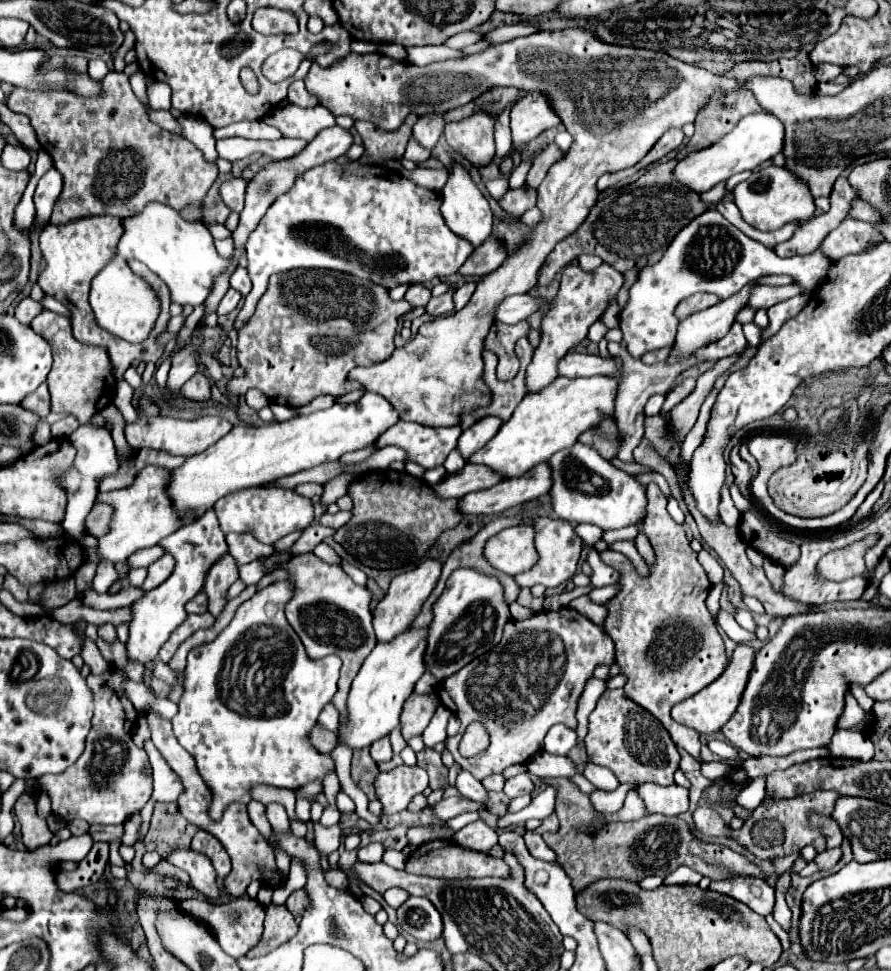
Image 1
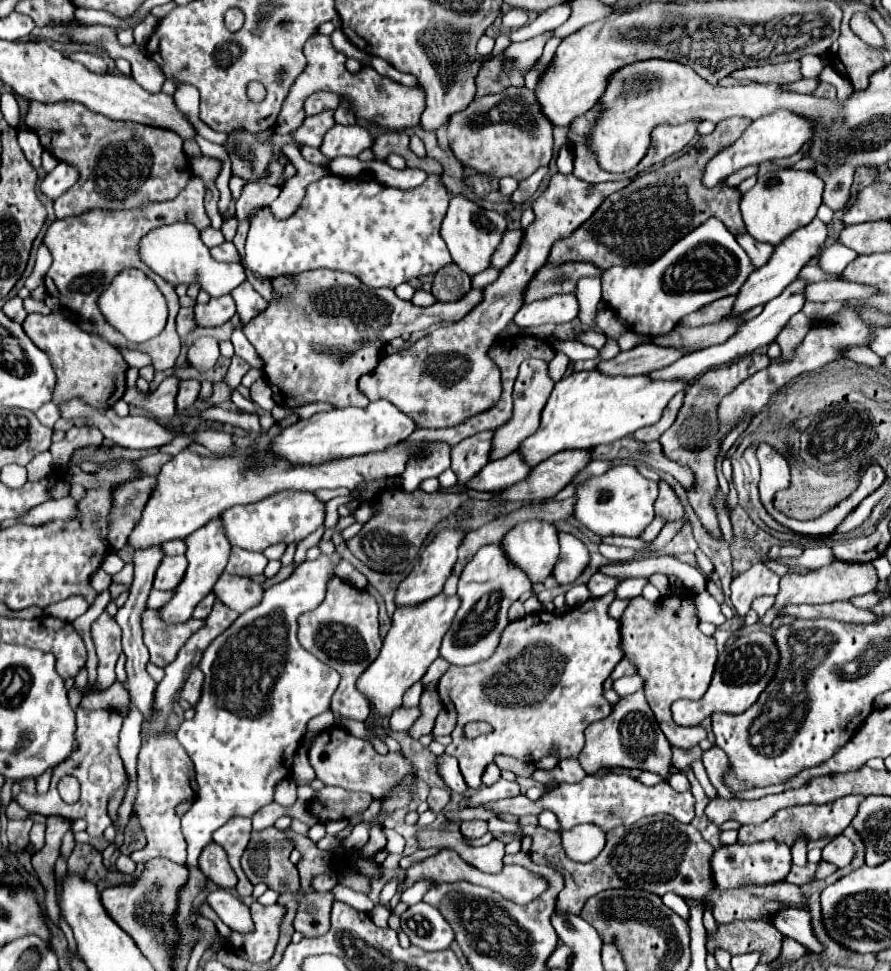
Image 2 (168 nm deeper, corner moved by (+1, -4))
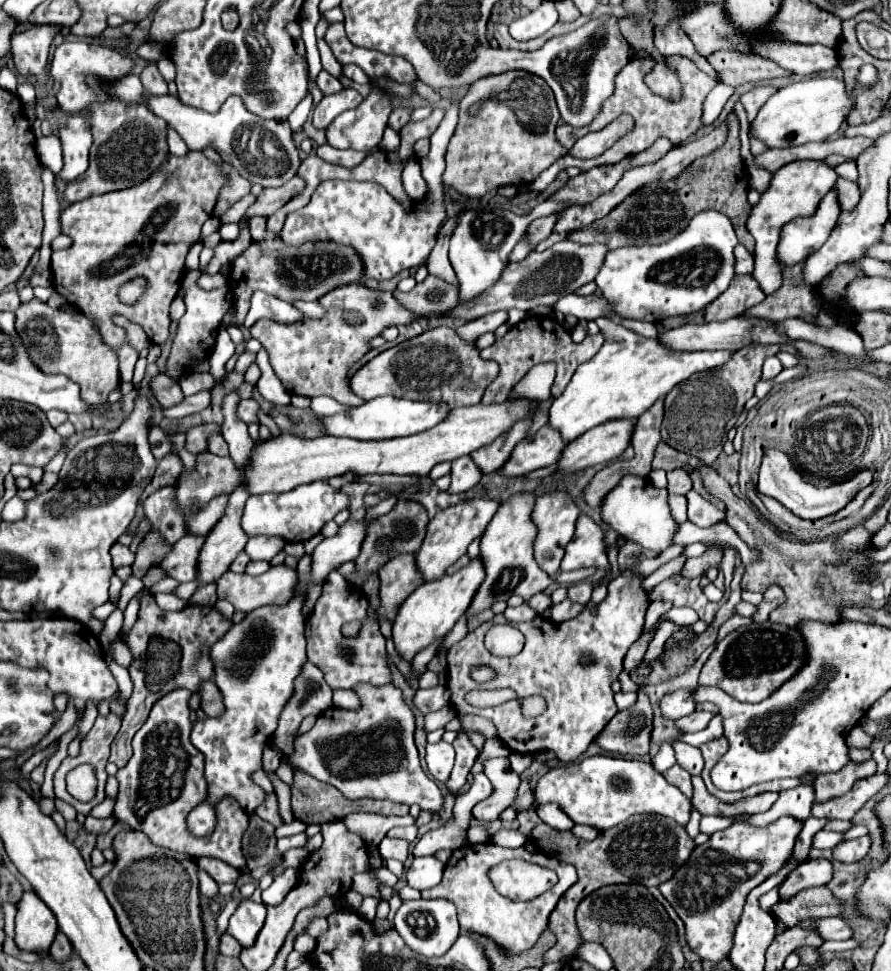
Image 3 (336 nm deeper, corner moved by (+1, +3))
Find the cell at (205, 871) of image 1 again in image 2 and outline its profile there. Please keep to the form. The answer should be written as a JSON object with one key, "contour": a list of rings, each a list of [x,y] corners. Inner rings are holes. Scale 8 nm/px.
{"contour":[[[213,890],[207,896],[209,906],[217,912],[217,916],[233,930],[239,934],[247,934],[253,932],[255,924],[251,920],[251,912],[249,906],[235,894],[227,892],[227,890]]]}

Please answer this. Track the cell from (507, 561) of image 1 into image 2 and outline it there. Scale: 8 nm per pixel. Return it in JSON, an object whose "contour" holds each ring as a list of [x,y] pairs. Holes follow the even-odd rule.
{"contour":[[[527,520],[505,534],[503,548],[533,582],[543,582],[559,560],[559,530],[545,520]]]}

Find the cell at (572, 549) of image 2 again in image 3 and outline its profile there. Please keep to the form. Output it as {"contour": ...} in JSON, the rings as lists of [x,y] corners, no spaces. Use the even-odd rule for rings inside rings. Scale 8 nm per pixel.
{"contour":[[[581,515],[575,525],[573,541],[565,547],[561,571],[575,571],[587,567],[607,567],[607,551],[603,545],[603,531],[587,515]]]}

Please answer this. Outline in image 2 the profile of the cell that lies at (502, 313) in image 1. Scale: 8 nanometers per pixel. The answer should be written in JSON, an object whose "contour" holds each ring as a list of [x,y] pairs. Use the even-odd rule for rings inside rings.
{"contour":[[[563,294],[563,296],[551,296],[523,306],[513,320],[519,326],[529,328],[529,326],[541,326],[541,324],[571,322],[577,318],[577,314],[579,314],[577,298],[573,294]]]}

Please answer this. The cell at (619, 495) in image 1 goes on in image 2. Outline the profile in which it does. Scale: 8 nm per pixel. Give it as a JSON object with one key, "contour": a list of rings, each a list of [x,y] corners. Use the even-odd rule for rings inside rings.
{"contour":[[[615,466],[603,476],[587,480],[583,486],[577,488],[575,496],[575,520],[595,534],[639,538],[655,518],[653,502],[657,498],[657,482],[643,478],[635,466]]]}

